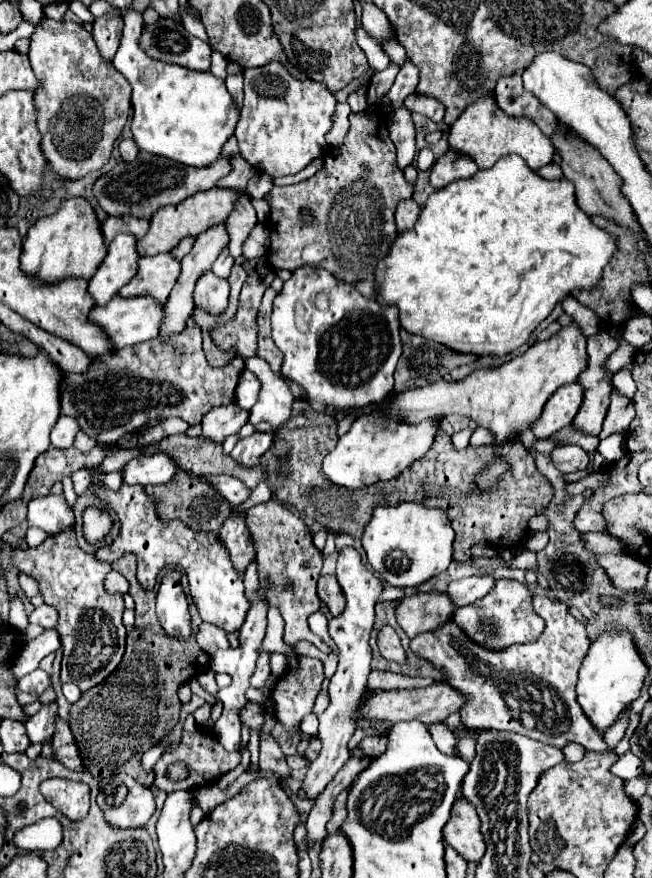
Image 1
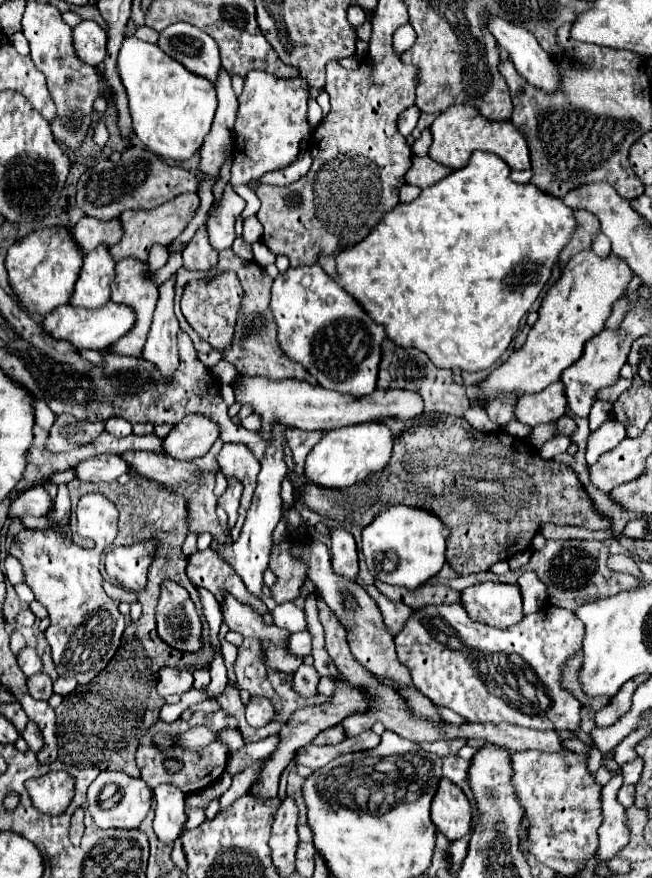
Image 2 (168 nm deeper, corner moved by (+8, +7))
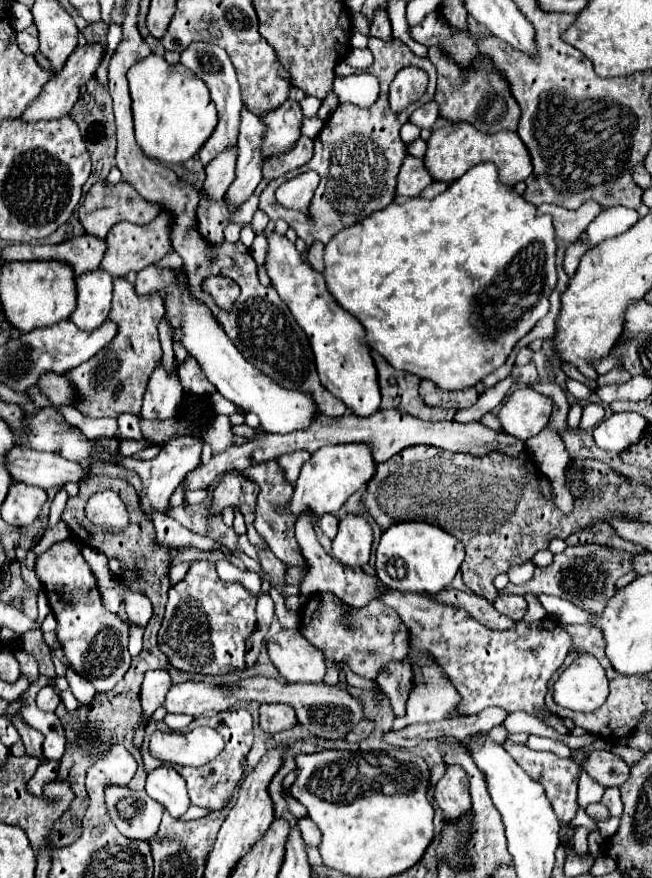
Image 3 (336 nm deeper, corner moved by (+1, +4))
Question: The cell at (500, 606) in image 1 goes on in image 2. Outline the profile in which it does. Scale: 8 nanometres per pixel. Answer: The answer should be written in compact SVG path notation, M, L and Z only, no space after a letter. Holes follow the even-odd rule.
M486 581L472 585L460 593L460 605L470 619L498 629L508 629L524 617L520 587L510 583Z

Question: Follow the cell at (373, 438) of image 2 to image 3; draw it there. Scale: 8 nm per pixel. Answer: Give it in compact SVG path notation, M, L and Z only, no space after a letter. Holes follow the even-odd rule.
M365 444L325 446L313 452L311 460L303 464L289 504L279 506L277 512L293 516L299 516L301 512L311 512L315 518L321 518L325 514L335 514L353 492L357 492L363 484L371 480L373 474L375 474L375 462L371 450Z

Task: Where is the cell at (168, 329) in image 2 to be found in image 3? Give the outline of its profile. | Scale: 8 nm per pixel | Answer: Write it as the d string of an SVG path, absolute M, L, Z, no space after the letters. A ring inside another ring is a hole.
M161 366L153 372L143 394L141 418L143 420L171 420L179 414L183 398L181 382L175 374L167 374Z

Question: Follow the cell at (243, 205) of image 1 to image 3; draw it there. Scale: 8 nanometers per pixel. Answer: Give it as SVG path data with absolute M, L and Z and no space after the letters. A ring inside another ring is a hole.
M283 102L279 108L261 116L267 124L267 134L263 138L263 156L269 158L273 154L287 152L301 136L301 108L297 102Z

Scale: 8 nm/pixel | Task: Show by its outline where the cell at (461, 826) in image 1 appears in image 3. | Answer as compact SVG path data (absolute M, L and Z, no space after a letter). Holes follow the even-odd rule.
M447 766L443 778L435 786L435 800L447 820L459 818L471 810L469 778L461 766Z

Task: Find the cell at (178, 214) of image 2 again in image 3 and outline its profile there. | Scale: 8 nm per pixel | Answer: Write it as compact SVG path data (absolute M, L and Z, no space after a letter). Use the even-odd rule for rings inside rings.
M161 212L161 216L157 216L153 222L145 224L145 226L137 226L131 222L115 224L105 238L107 250L105 250L105 256L103 256L99 268L109 272L113 278L121 278L129 272L139 272L139 270L147 268L149 264L159 262L167 252L171 252L169 226L171 226L171 220L169 220L167 212Z

